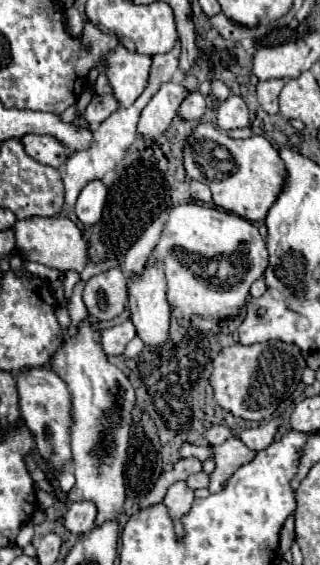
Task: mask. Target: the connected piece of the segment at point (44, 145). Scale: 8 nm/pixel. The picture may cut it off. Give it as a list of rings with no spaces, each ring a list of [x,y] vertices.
[[[24,135],[20,137],[20,143],[24,145],[24,151],[36,159],[42,165],[50,165],[50,167],[60,167],[66,163],[66,147],[58,145],[58,141],[54,141],[54,137],[50,135]]]

